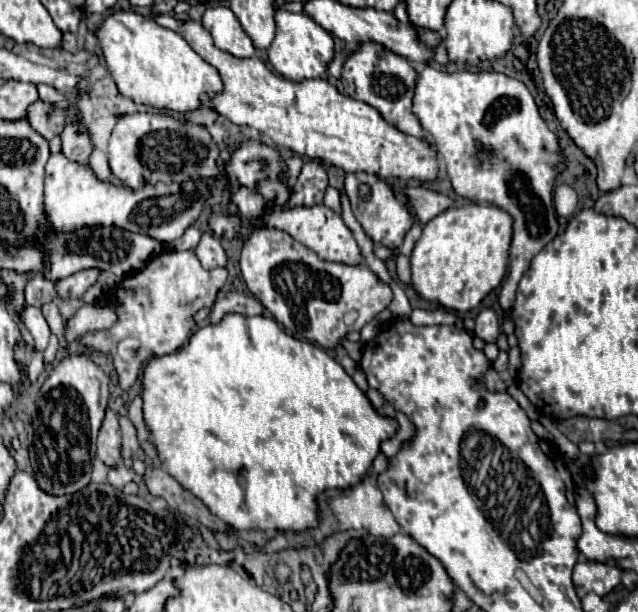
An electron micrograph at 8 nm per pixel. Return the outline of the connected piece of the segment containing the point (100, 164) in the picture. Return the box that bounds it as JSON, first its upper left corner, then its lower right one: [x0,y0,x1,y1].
[89,144,109,180]

